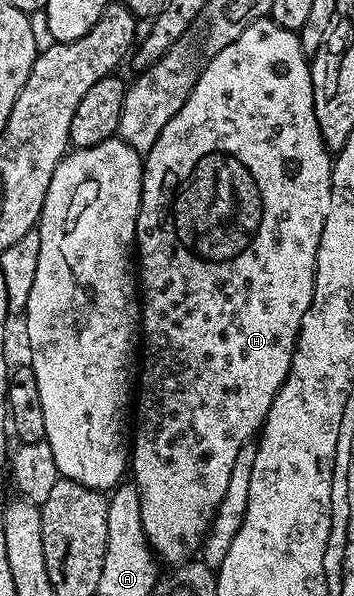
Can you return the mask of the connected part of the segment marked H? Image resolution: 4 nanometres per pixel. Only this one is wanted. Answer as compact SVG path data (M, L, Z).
M262 19L251 23L251 27L247 27L239 39L235 39L235 43L227 43L227 47L208 59L210 61L198 72L197 82L189 92L187 103L183 103L171 123L163 127L155 147L144 154L143 172L139 177L135 253L139 258L139 267L141 263L139 329L143 341L145 337L145 358L141 361L141 367L139 363L141 394L135 397L137 434L133 437L131 450L131 477L133 473L132 480L141 497L146 539L153 553L162 562L165 560L169 567L190 560L200 550L215 511L219 503L223 503L227 482L231 480L231 467L235 467L235 455L239 455L239 451L258 436L279 387L287 379L303 315L307 315L307 307L311 307L319 239L323 235L323 223L331 203L333 186L334 158L331 150L323 143L323 135L315 119L311 61L303 51L300 36L292 29L279 27L279 23L271 19Z

